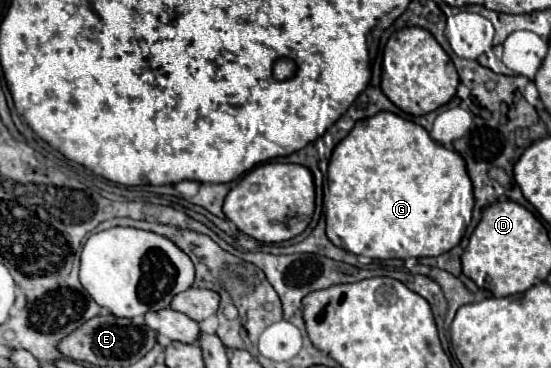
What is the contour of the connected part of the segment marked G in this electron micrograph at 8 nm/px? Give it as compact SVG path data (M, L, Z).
M388 111L354 125L348 137L336 145L329 159L327 178L328 192L323 195L326 235L336 247L356 255L370 259L442 255L460 243L472 220L473 185L464 159L456 151L434 143L424 127Z

